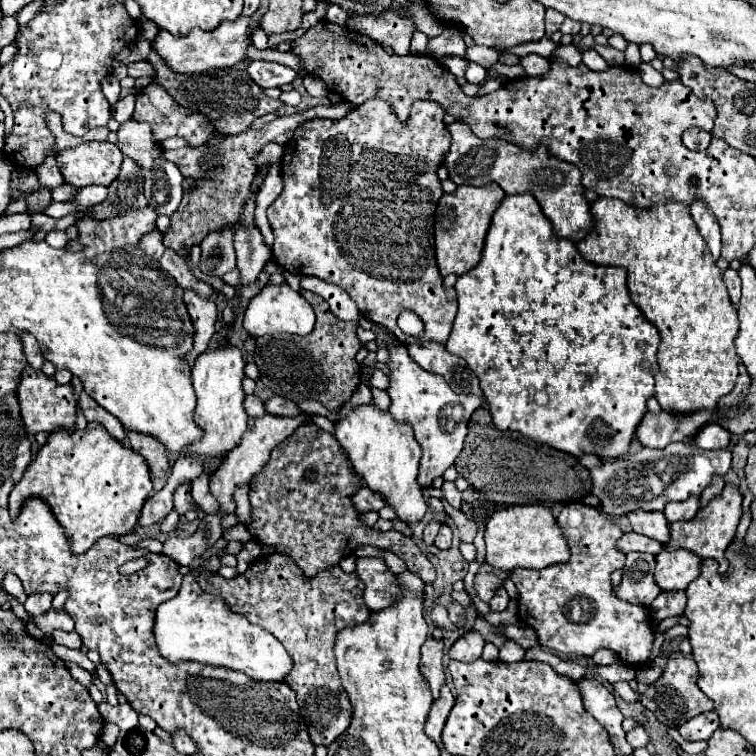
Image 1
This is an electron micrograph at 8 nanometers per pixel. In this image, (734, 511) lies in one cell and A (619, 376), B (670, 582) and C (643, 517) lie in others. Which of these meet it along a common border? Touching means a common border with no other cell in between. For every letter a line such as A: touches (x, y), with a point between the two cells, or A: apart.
A: apart
B: touches (687, 549)
C: touches (670, 535)

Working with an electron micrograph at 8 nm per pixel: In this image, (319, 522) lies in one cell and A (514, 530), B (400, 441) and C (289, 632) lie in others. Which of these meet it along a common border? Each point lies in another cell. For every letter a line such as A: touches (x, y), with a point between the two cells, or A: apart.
A: apart
B: touches (341, 447)
C: touches (301, 568)

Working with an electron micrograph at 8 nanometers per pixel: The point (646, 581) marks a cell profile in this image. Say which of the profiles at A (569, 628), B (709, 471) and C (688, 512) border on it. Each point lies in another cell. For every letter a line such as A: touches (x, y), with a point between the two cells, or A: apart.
A: touches (628, 600)
B: apart
C: apart

